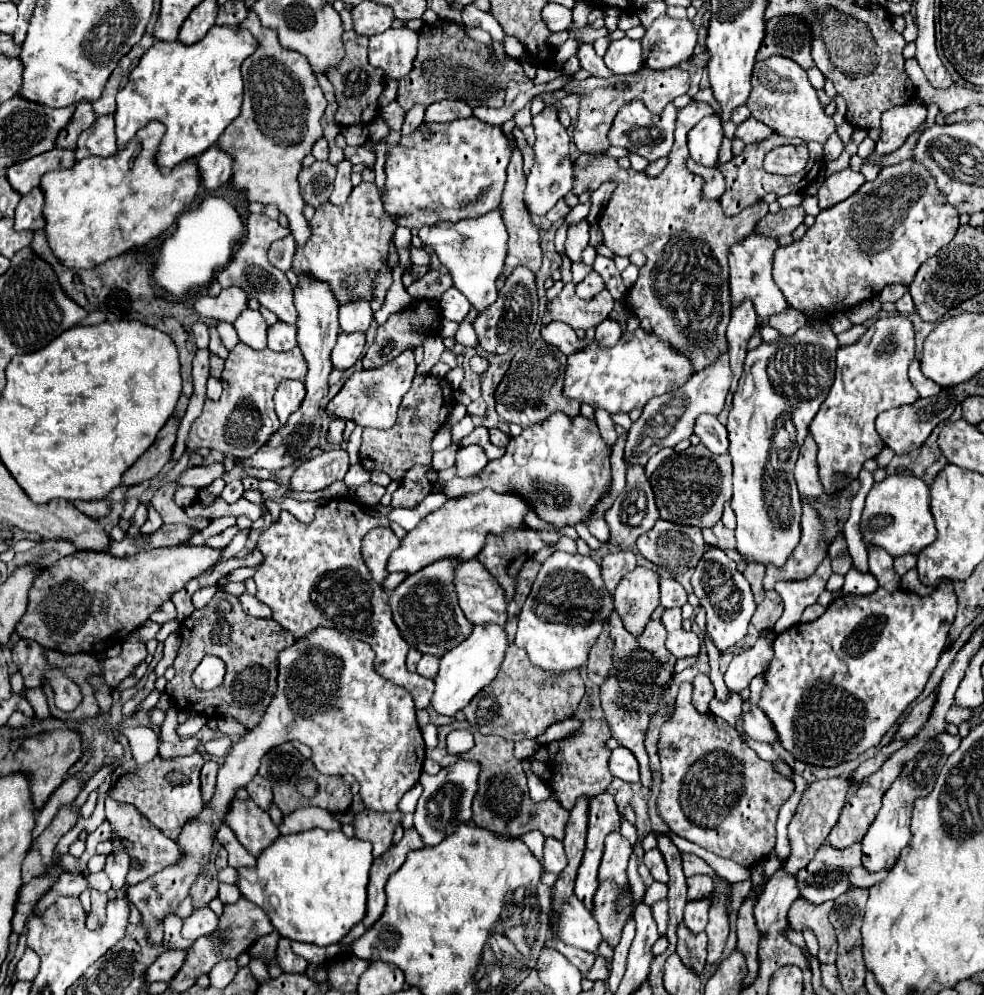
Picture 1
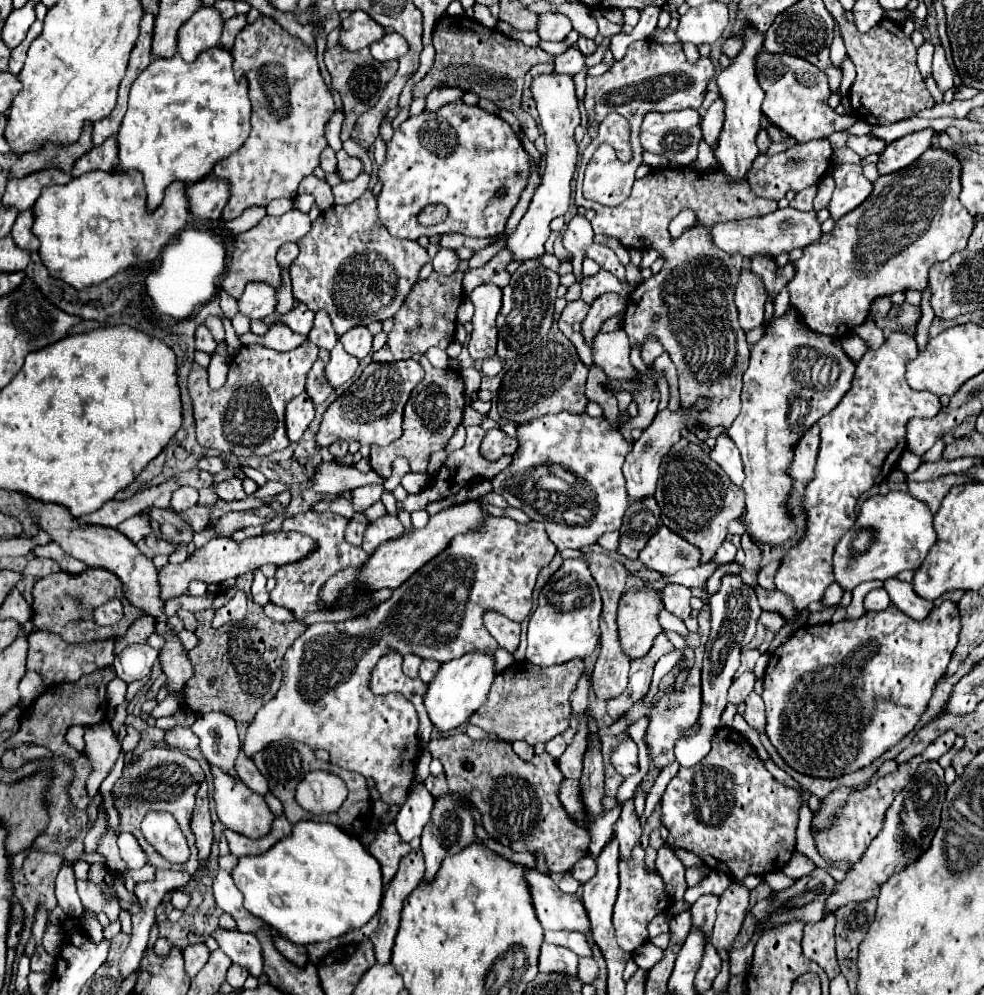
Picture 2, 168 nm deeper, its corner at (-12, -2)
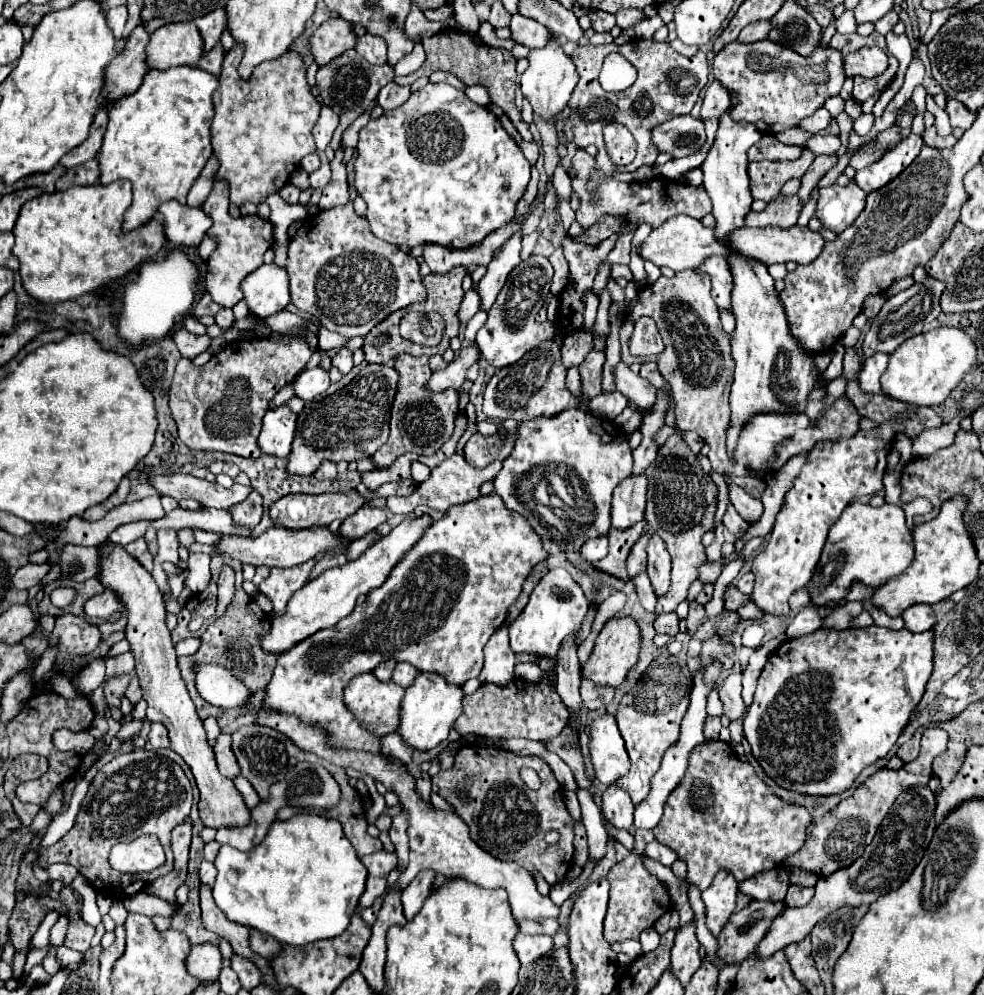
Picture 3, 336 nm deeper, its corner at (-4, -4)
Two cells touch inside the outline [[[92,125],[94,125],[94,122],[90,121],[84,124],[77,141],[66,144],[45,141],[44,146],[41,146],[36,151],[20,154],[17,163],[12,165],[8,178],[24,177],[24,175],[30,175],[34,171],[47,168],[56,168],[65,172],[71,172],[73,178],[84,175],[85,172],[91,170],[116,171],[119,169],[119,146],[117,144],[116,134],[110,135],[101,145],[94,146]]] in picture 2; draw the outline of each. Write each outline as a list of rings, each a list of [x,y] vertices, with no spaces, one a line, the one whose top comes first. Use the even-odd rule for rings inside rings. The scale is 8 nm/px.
[[[90,121],[84,124],[77,141],[66,144],[45,141],[44,146],[36,151],[20,154],[17,163],[12,165],[8,178],[24,177],[24,175],[30,175],[34,171],[47,168],[71,172],[77,159],[94,146],[92,125],[94,122]]]
[[[116,134],[110,135],[104,143],[93,146],[79,157],[71,170],[72,177],[84,175],[91,170],[116,171],[119,169],[119,146]]]

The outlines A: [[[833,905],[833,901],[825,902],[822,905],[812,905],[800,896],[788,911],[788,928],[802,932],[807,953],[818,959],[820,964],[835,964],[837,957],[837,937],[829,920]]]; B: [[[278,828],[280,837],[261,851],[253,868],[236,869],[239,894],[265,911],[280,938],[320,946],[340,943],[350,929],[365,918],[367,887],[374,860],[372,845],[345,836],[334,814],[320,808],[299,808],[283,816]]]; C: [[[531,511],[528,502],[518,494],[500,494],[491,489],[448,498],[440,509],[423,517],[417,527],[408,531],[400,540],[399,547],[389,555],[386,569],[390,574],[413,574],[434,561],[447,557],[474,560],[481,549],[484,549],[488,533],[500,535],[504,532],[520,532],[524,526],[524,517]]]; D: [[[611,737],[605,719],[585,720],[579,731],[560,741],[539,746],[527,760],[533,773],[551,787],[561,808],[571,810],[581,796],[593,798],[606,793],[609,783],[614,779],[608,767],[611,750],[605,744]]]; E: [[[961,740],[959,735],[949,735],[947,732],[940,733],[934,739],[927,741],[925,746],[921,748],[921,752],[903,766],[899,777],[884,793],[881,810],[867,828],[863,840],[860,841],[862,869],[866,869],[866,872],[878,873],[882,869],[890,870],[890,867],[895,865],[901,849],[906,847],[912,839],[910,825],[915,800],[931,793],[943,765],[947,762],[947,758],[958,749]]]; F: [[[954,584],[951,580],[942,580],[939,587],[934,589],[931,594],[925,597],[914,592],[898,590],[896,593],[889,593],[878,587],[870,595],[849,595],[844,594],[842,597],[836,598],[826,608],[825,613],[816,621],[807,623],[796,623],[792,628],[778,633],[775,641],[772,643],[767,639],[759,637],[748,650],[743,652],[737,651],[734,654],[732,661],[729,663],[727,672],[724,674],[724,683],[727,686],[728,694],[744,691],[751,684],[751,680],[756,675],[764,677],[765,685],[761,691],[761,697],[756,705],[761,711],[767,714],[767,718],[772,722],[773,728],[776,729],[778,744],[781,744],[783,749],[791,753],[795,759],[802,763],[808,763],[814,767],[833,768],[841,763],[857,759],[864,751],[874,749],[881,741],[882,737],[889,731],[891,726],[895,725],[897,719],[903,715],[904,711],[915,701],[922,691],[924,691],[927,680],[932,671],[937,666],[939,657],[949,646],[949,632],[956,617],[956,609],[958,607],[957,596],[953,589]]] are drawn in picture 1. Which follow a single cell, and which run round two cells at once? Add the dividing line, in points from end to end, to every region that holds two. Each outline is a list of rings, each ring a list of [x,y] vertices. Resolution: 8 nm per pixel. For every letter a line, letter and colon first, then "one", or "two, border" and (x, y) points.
A: two, border (801, 931), (808, 928), (814, 934), (818, 943), (817, 958)
B: two, border (341, 830), (315, 827), (309, 830), (281, 835)
C: one
D: one
E: one
F: two, border (772, 643), (773, 653), (763, 673)

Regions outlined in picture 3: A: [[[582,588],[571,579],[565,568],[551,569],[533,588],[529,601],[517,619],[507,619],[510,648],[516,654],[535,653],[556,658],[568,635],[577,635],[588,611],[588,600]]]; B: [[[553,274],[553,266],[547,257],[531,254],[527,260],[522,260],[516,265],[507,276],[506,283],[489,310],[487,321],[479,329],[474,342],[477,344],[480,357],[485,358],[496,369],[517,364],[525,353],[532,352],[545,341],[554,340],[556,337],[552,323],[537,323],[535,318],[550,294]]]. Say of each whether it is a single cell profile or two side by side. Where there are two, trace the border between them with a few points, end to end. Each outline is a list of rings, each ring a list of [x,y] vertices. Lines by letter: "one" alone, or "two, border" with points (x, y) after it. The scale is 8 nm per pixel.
A: one
B: one

